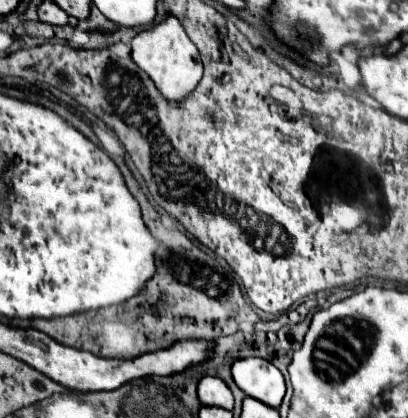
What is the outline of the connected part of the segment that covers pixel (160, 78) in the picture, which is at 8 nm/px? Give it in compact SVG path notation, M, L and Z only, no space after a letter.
M168 16L162 24L154 24L148 30L140 32L132 40L130 56L134 64L150 76L162 98L166 98L168 102L182 102L184 98L188 98L202 78L200 54L196 52L196 46L192 44L192 40L188 40L182 24L174 16Z

